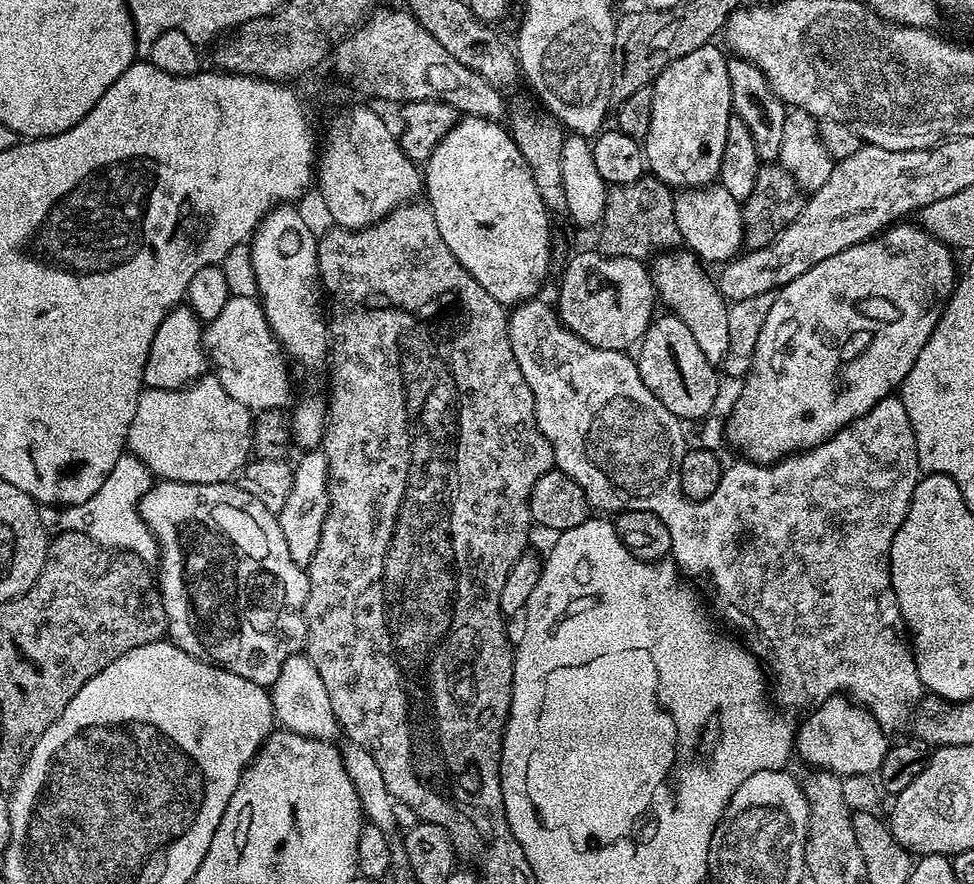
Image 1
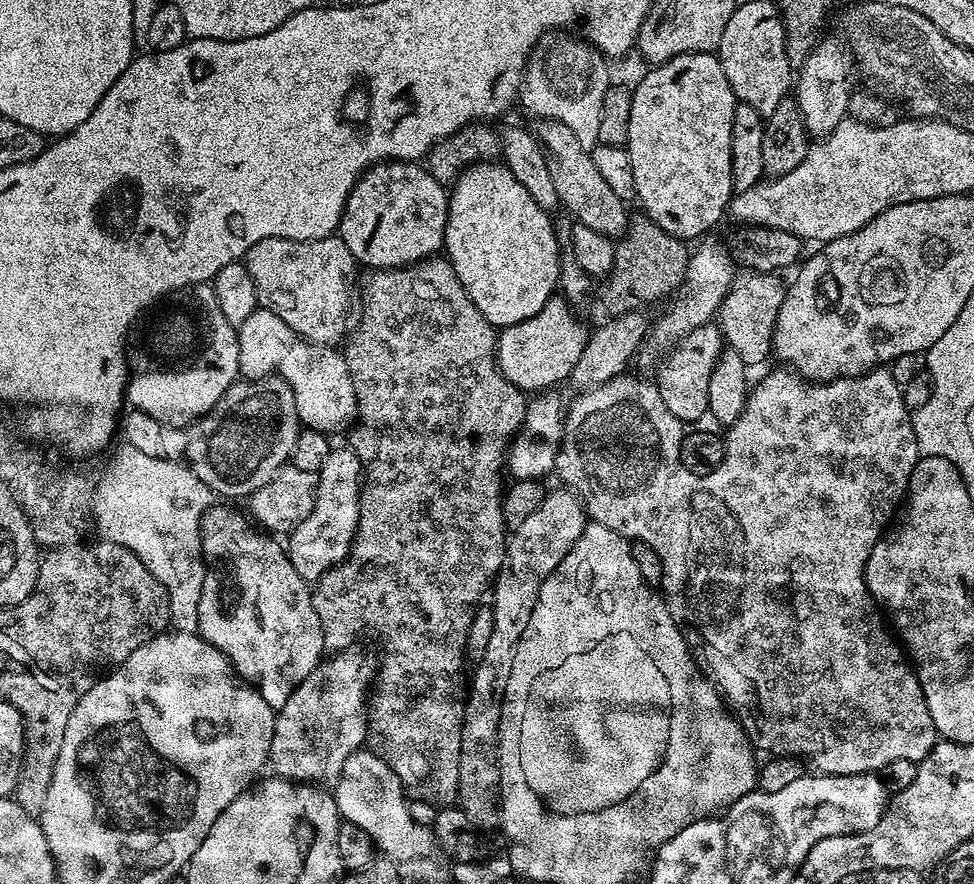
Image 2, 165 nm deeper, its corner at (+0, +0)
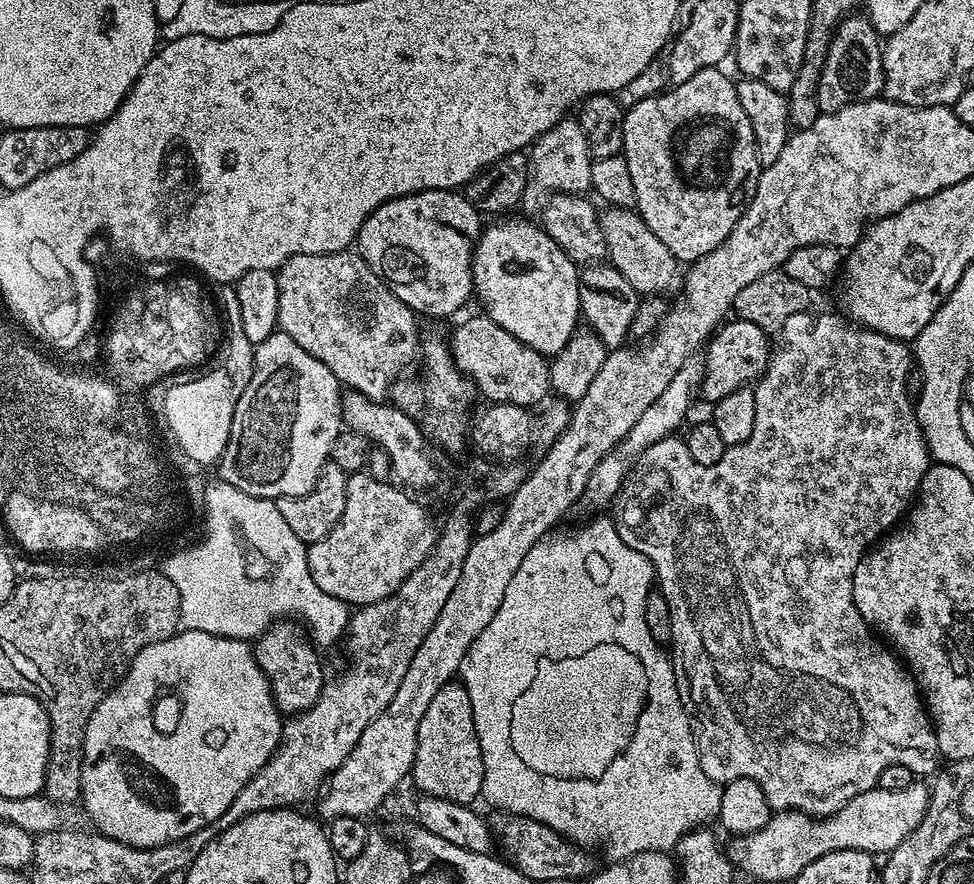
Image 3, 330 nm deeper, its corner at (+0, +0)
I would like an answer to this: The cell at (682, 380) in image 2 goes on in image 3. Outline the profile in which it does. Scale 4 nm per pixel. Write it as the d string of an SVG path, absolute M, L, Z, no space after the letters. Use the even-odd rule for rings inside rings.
M732 318L721 323L709 339L706 351L702 356L704 378L700 381L699 395L704 395L708 402L715 402L726 398L726 394L734 394L734 390L759 380L764 375L765 370L768 369L770 355L768 340L770 340L769 333L762 331L758 326L754 326L754 322Z

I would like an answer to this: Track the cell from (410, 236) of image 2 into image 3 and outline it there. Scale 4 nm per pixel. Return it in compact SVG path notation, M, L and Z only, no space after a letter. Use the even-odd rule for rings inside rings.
M451 188L415 192L399 196L374 210L356 235L358 255L382 277L388 289L406 302L413 312L424 316L452 316L464 303L473 299L472 253L480 241L482 214L465 198L463 191Z

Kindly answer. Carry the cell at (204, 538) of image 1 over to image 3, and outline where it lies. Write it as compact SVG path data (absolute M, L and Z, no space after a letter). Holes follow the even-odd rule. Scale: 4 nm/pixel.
M284 618L272 625L255 641L254 651L260 669L272 687L276 708L282 714L304 712L314 706L318 694L324 688L326 673L320 665L317 649L299 623Z

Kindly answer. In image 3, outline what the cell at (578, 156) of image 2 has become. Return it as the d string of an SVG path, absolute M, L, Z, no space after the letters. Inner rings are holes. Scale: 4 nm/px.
M608 206L599 213L599 217L602 238L606 242L608 251L607 259L612 267L618 270L618 274L622 274L622 278L626 278L630 286L634 286L637 294L647 298L667 297L668 292L679 293L684 286L681 261L676 260L674 254L670 254L670 250L666 250L666 245L656 237L654 230L650 230L650 226L646 226L639 212L631 208Z

